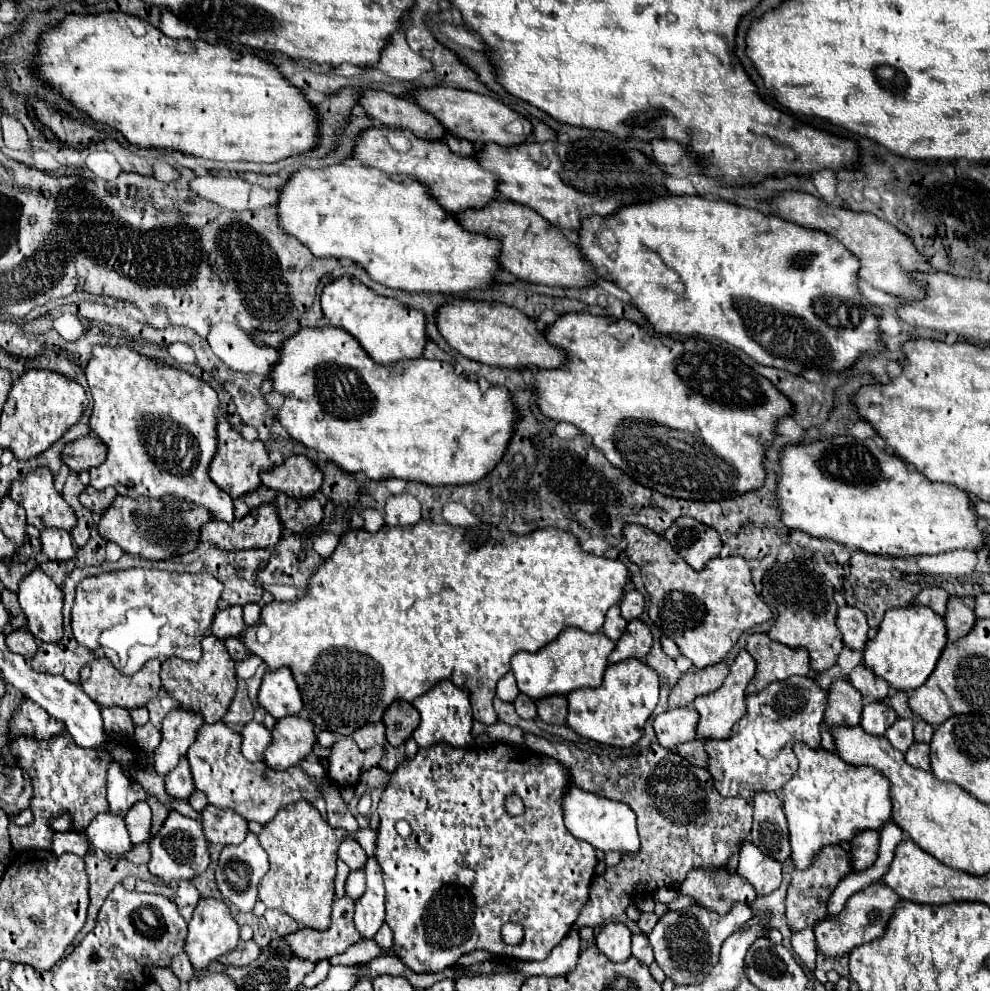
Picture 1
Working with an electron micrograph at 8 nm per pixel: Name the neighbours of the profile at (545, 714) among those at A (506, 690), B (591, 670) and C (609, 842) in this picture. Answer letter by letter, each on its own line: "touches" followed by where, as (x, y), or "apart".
A: apart
B: touches (550, 696)
C: apart

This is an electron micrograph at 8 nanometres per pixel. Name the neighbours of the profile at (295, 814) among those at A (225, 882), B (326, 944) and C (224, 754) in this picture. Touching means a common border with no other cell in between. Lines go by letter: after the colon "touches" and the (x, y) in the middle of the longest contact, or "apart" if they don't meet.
A: touches (266, 871)
B: touches (328, 923)
C: touches (287, 805)

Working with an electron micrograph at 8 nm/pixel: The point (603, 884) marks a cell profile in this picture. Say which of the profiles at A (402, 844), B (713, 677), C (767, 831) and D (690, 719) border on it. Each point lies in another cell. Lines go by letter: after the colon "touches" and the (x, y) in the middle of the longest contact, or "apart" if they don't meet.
A: touches (586, 902)
B: apart
C: touches (752, 819)
D: touches (663, 746)

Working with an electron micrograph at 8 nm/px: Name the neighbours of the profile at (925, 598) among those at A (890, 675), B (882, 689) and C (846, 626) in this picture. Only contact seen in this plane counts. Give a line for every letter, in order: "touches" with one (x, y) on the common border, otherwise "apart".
A: touches (928, 608)
B: apart
C: apart

